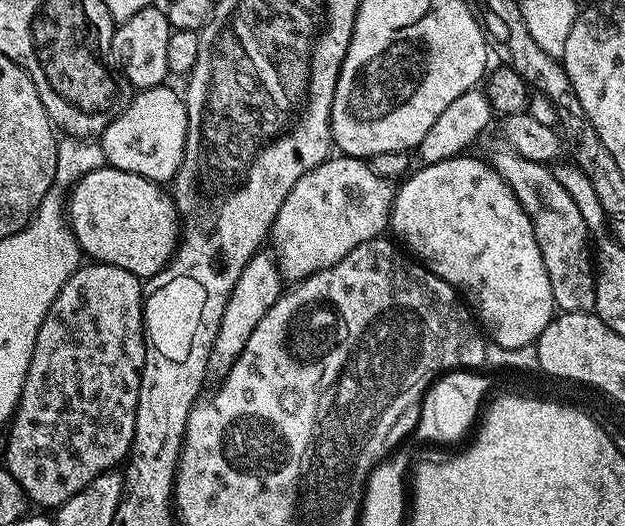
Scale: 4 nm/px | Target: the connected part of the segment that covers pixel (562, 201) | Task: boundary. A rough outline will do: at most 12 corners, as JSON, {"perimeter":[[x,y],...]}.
{"perimeter":[[514,150],[479,157],[532,221],[560,312],[594,312],[588,218],[552,170]]}

